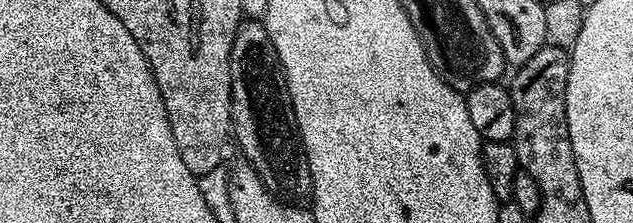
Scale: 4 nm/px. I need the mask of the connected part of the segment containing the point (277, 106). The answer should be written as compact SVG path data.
M244 19L235 35L231 51L231 122L234 143L239 143L247 155L246 163L272 195L286 202L306 201L311 195L309 162L299 143L285 70L262 19Z

